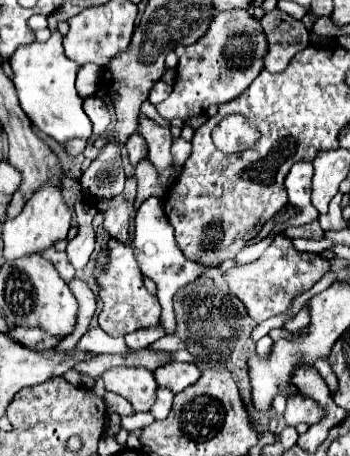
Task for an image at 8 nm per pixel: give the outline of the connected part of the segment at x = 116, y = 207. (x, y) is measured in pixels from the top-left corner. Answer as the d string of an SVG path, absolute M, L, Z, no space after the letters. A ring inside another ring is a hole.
M134 176L126 178L124 192L114 198L96 198L96 208L104 216L104 230L120 240L122 244L130 242L130 216L134 214L134 200L136 200L138 180Z

